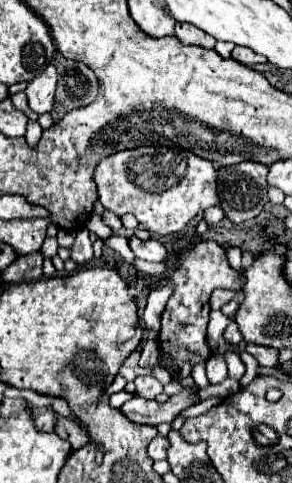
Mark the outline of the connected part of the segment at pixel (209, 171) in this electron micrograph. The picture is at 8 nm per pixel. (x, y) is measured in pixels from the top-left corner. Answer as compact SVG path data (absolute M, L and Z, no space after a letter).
M154 146L124 150L104 158L96 166L94 180L106 210L116 216L134 214L146 230L158 236L180 232L196 214L218 206L218 168L186 150L176 152Z

